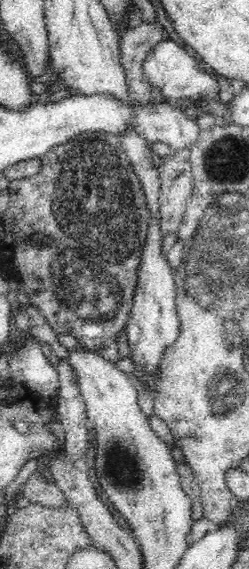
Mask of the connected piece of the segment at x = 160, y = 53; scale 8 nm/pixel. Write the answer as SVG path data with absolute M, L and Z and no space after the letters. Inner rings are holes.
M171 39L159 42L144 59L142 73L151 85L160 88L162 97L177 102L182 98L201 100L220 96L219 81L213 73L206 69L191 52L181 48Z

